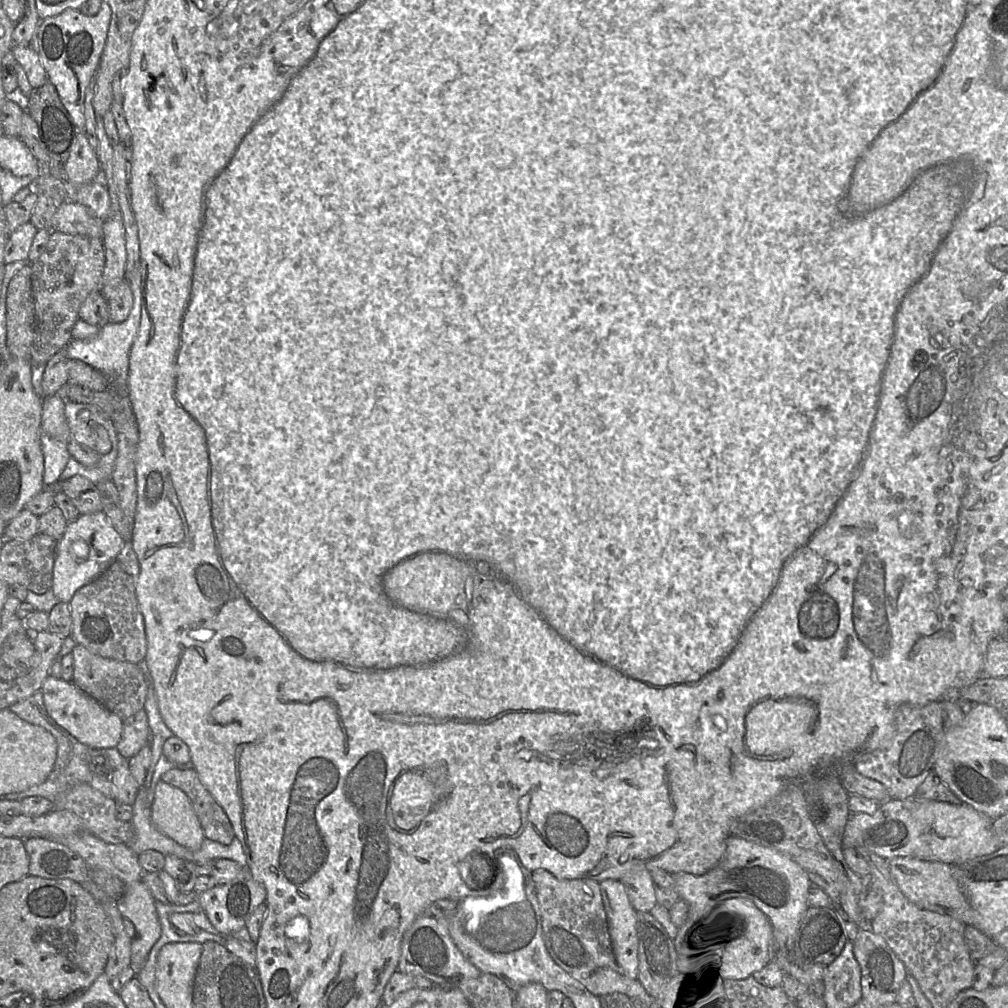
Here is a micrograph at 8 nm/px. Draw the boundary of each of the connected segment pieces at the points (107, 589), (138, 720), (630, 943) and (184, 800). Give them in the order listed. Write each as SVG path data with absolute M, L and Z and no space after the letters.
M125 542L114 562L96 579L75 592L69 602L72 618L70 637L77 644L117 661L139 664L145 659L145 624L136 596L139 572L140 565L132 543Z
M143 708L123 721L123 732L116 749L125 759L129 759L149 743L151 731Z
M606 879L600 882L600 890L616 963L626 977L638 979L637 911L622 881Z
M162 780L155 786L151 820L161 833L191 851L199 850L205 839L188 796Z

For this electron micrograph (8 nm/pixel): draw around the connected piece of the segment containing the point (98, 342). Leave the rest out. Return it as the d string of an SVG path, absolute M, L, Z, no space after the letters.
M139 257L139 267L137 270L132 270L128 274L128 282L133 292L134 297L134 305L132 310L128 316L128 318L122 323L108 323L103 327L100 327L100 331L98 335L92 339L72 339L65 347L65 351L67 352L67 356L69 359L76 359L82 361L83 363L91 366L92 368L104 373L109 378L114 381L116 387L124 388L127 386L127 378L128 378L128 369L129 369L129 354L135 337L137 335L139 324L141 321L142 314L142 274L140 269L140 257Z

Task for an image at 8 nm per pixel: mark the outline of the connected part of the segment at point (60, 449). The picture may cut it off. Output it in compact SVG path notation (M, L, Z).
M41 432L40 443L44 457L43 482L48 488L60 480L72 456L68 452L67 443L60 442L45 432Z

